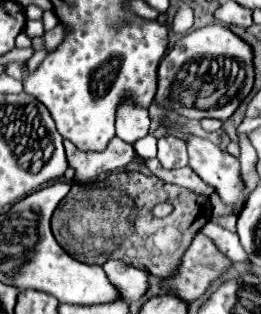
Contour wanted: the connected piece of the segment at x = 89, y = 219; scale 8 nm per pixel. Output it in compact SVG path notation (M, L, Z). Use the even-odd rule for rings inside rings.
M114 171L96 181L92 191L72 185L52 215L52 233L60 247L82 263L104 265L108 259L124 259L156 277L174 275L190 241L208 219L202 203L210 203L210 199L180 185L164 183L154 175ZM164 201L174 205L174 213L158 219L152 215L152 207Z

